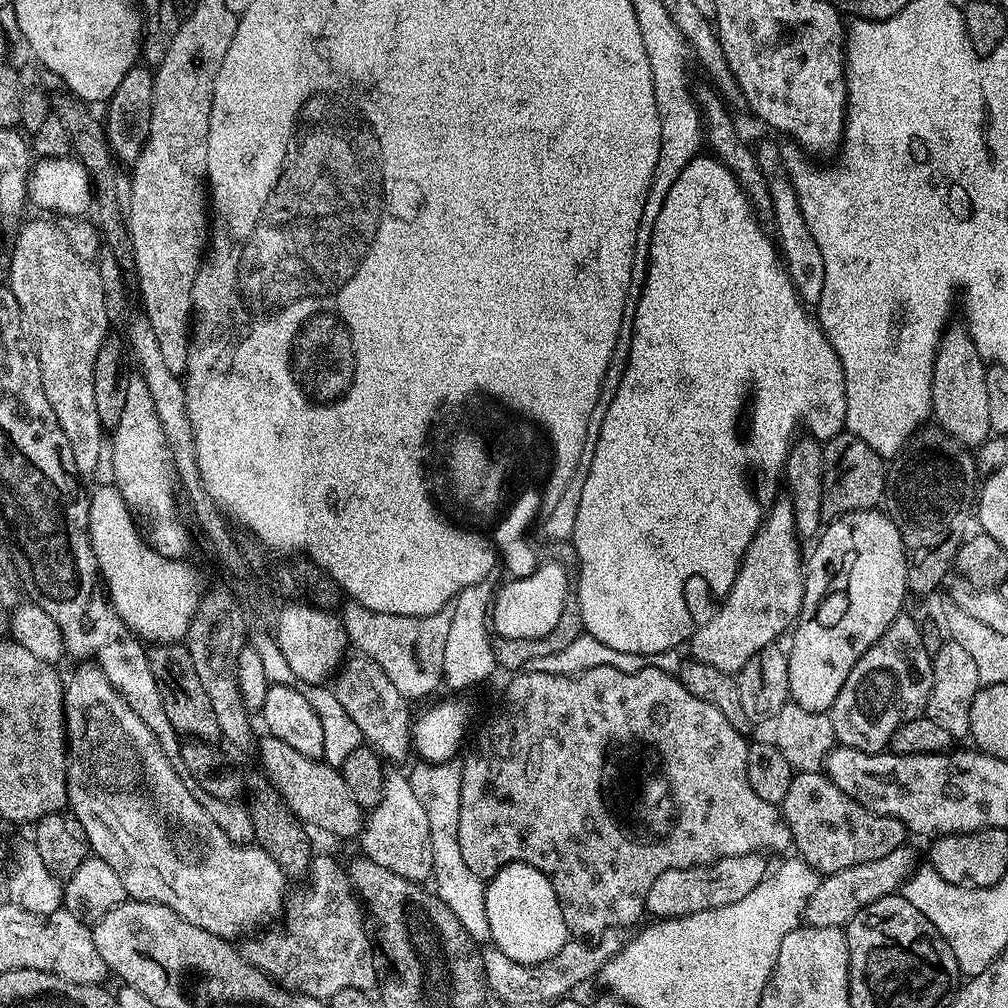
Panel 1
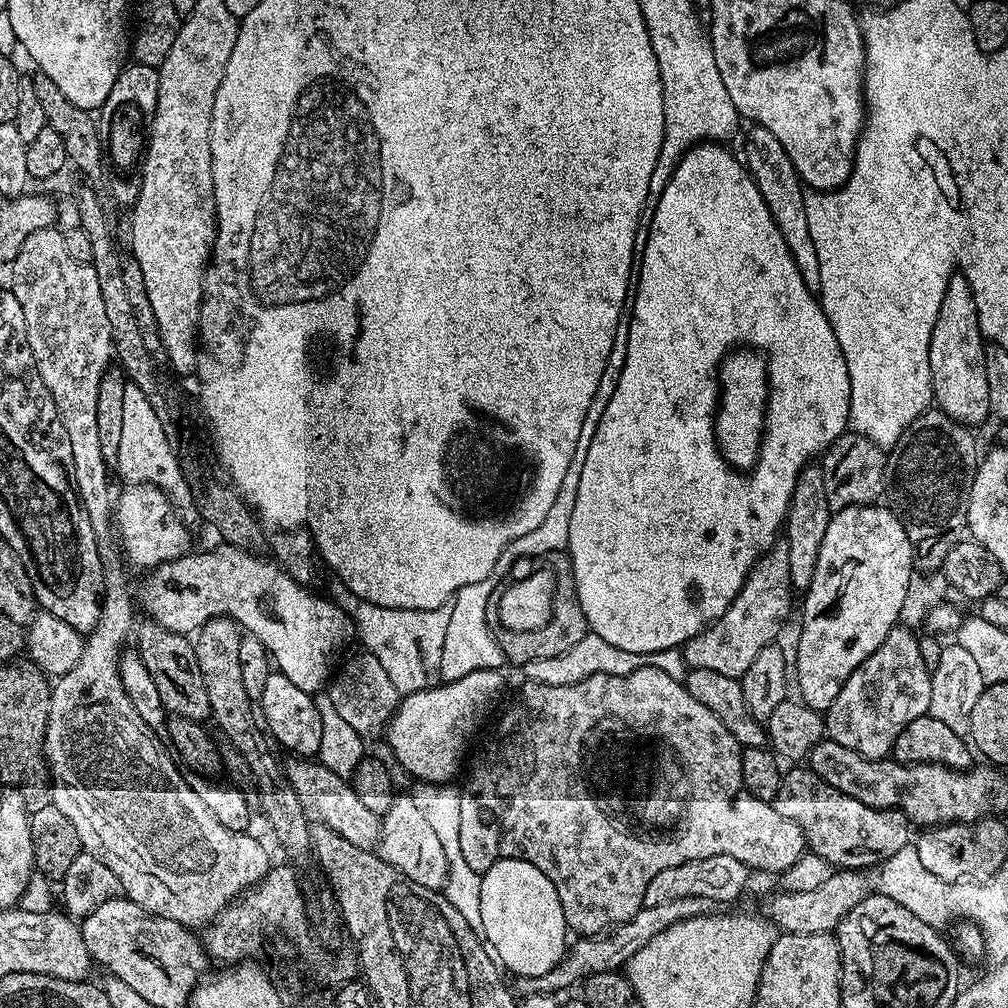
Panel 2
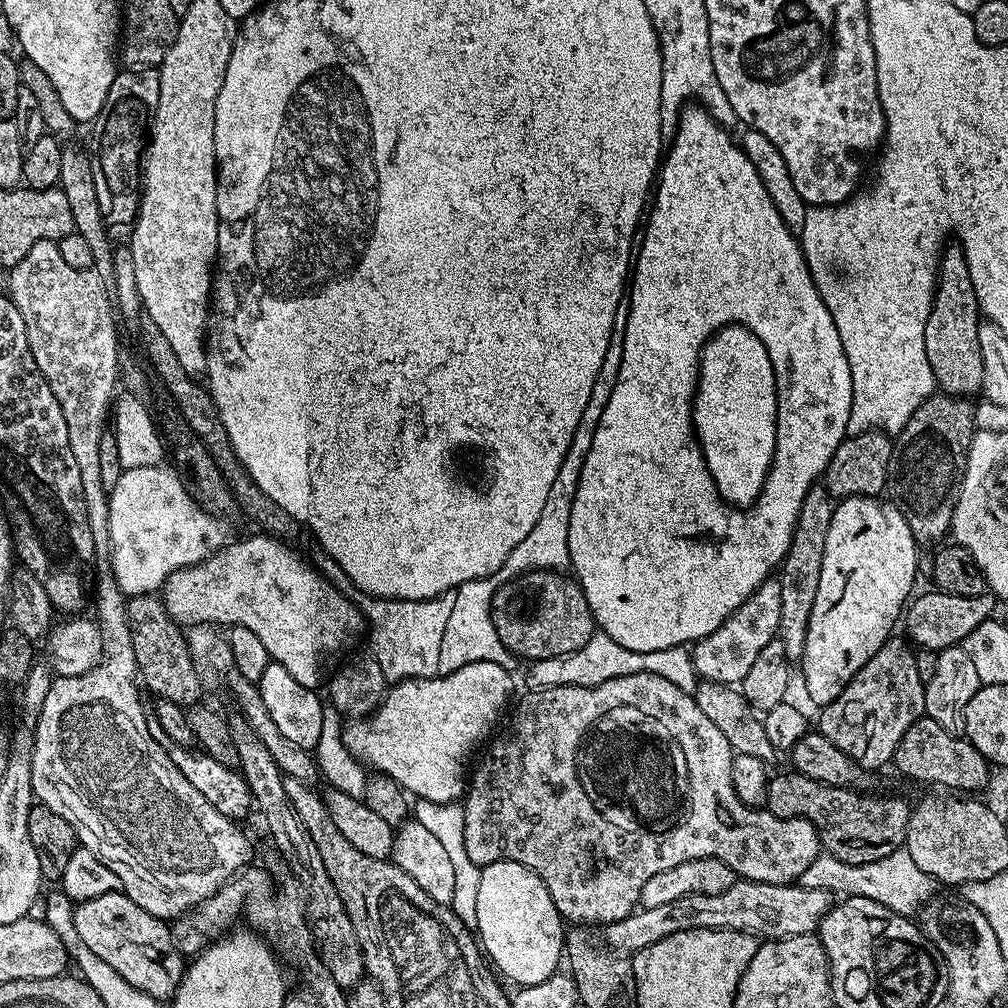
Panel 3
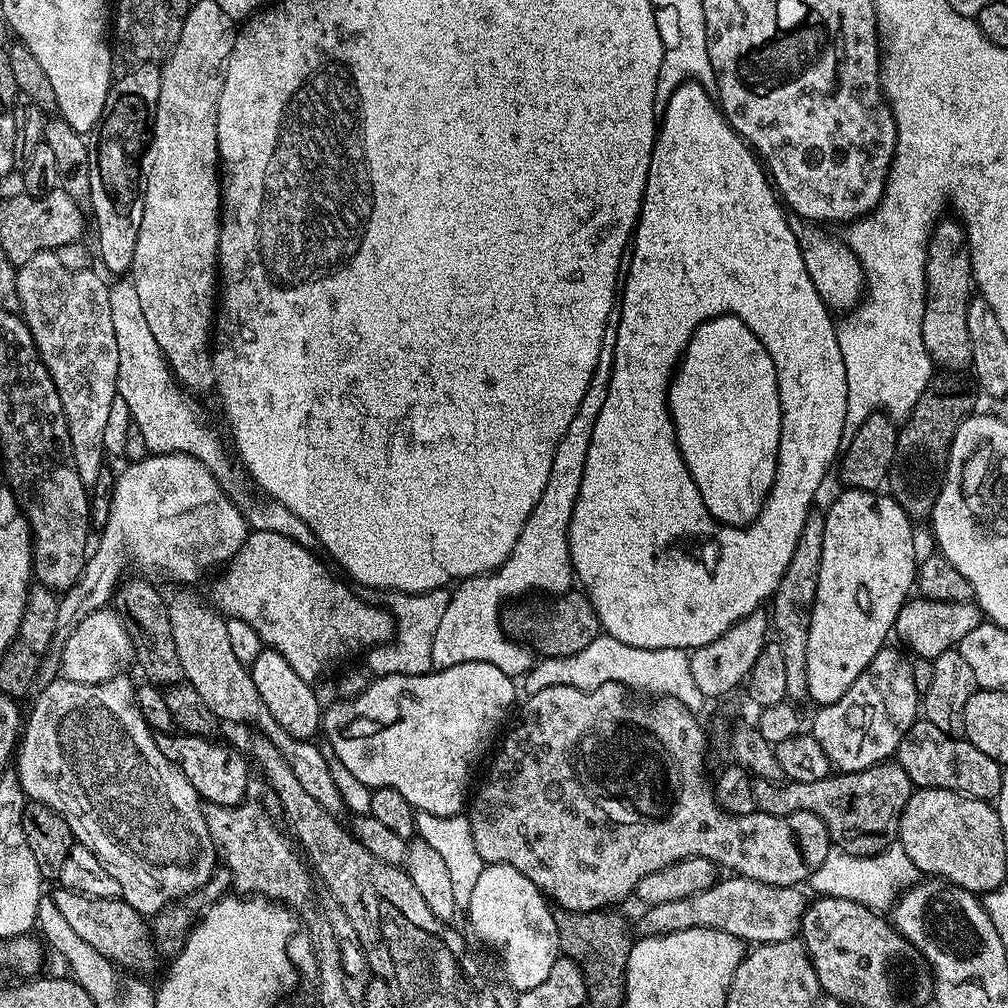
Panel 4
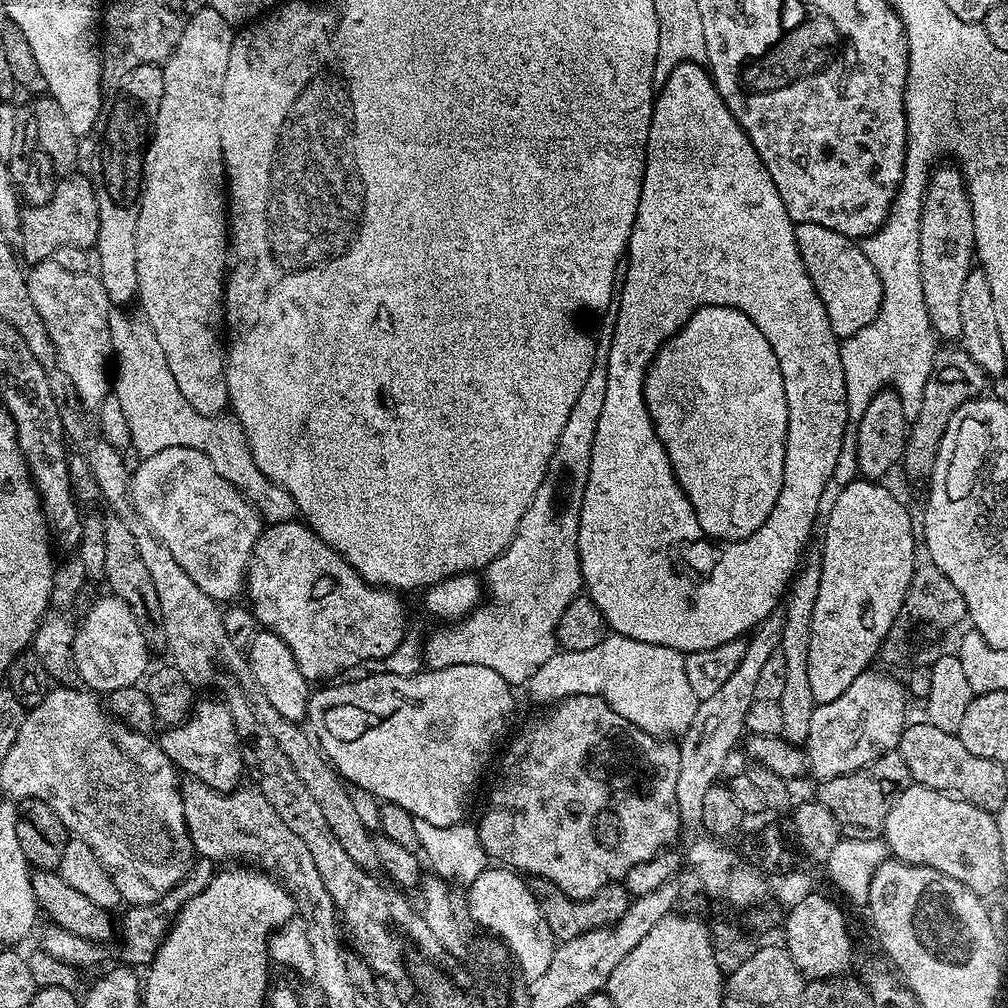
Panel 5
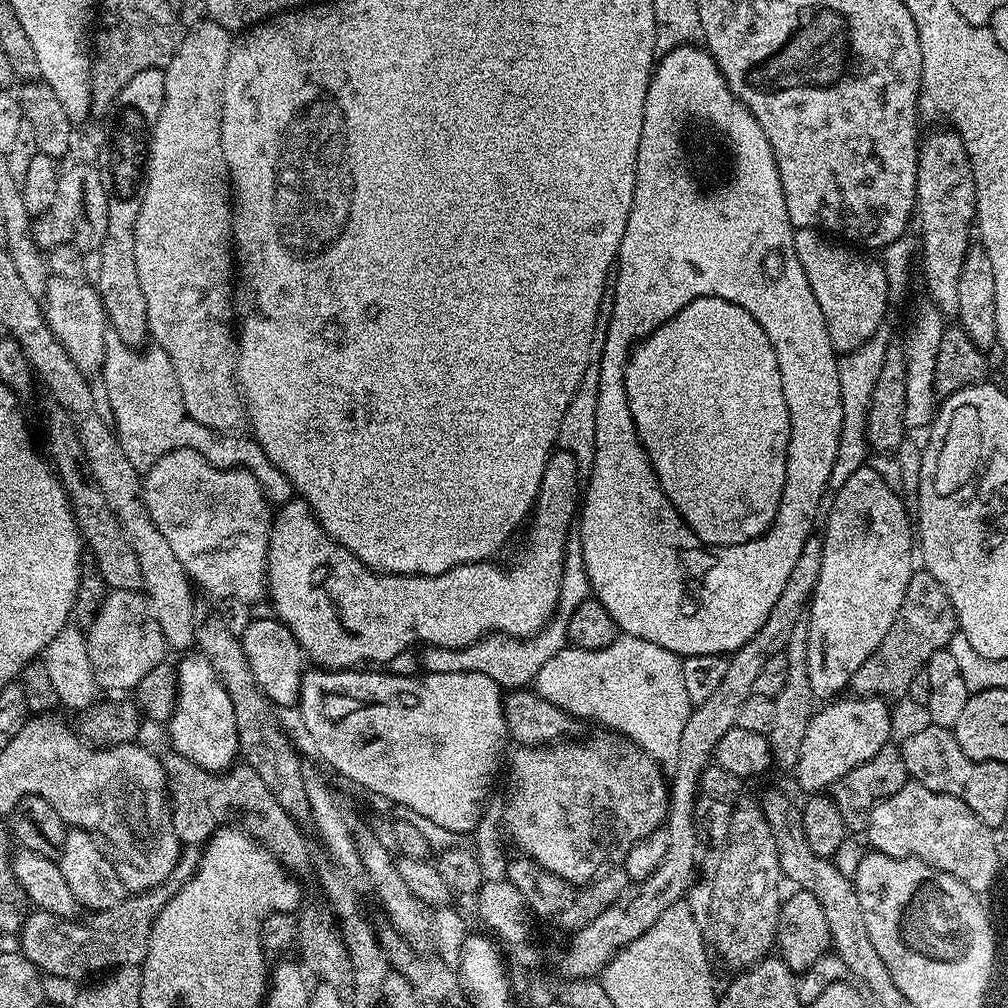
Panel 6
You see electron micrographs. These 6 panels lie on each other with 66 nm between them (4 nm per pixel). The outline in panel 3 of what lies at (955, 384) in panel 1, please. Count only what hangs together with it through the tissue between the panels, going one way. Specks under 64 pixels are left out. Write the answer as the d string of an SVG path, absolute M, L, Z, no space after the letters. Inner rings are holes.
M952 242L940 254L940 267L936 269L936 290L932 293L930 318L926 318L926 358L934 374L939 391L950 396L972 398L981 391L982 359L978 348L978 328L982 321L980 315L980 296L976 293L974 273L966 262L966 254L959 243Z

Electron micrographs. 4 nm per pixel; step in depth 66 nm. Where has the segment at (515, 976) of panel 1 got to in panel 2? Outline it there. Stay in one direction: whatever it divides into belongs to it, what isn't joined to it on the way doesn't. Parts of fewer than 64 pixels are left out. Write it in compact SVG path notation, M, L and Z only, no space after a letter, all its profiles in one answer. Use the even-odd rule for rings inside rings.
M676 898L674 902L661 902L658 906L644 906L638 910L638 914L634 914L634 918L626 918L626 922L614 922L614 926L606 926L592 936L580 936L576 938L576 941L573 939L567 952L548 973L540 977L515 977L514 983L517 988L515 991L521 997L533 996L539 992L560 994L563 988L570 987L575 980L576 983L582 982L588 976L599 972L623 969L628 960L634 958L634 954L638 954L638 950L642 950L646 942L650 942L650 938L658 938L662 930L670 930L670 926L678 922L711 913L713 908L711 900L702 898Z

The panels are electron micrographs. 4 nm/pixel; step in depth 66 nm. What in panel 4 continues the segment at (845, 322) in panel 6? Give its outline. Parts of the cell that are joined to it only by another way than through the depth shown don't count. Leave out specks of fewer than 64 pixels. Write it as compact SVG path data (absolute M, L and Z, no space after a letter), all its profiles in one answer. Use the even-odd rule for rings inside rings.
M816 222L797 223L796 241L802 250L802 262L806 262L810 282L814 282L814 290L818 290L828 309L836 314L844 314L860 303L866 291L864 271L854 250L850 250L850 246L839 235L831 236L824 228L827 227Z

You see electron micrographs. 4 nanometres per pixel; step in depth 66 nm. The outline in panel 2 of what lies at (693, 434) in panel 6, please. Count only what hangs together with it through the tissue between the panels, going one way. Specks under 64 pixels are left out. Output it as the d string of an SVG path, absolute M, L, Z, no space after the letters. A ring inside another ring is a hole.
M733 350L720 363L716 406L716 444L724 461L737 470L748 470L760 459L768 415L768 366L755 350Z

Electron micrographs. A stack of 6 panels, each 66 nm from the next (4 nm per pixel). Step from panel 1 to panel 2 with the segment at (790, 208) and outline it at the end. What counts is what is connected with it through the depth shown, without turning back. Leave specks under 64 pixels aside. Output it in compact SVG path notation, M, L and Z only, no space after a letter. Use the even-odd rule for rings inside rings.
M756 125L749 129L744 142L743 163L755 179L759 193L762 194L763 201L766 202L767 209L770 210L771 217L774 218L775 225L778 226L779 233L782 234L783 241L786 242L787 249L794 258L795 265L798 266L802 280L813 294L817 293L821 286L821 270L814 240L810 237L810 228L807 225L806 192L803 181L794 170L793 163L790 162L789 155L786 154L781 142L770 130Z

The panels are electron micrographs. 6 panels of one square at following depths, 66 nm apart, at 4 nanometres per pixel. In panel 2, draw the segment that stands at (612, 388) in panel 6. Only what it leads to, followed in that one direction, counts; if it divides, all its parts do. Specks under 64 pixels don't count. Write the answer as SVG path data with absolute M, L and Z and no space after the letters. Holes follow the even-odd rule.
M720 142L693 143L692 148L678 162L658 202L651 209L652 220L647 221L646 250L642 250L642 262L638 265L634 295L630 300L632 317L628 323L630 334L626 342L626 362L622 362L618 386L614 386L614 394L610 394L610 402L606 402L602 418L591 429L590 450L586 450L586 458L582 462L582 478L578 478L574 514L570 514L570 538L566 556L572 559L572 580L576 583L574 600L586 614L590 631L598 634L598 638L606 638L610 646L618 646L618 650L647 654L664 652L668 648L679 649L687 640L694 638L703 628L717 620L730 606L730 602L734 602L738 590L742 590L752 567L777 543L794 492L796 476L805 464L827 452L828 445L844 435L849 427L850 374L846 370L846 358L842 358L842 346L838 346L838 338L834 338L834 330L819 299L802 280L798 266L795 265L762 194L759 193L755 179L745 165L737 157L736 161L724 148L727 147ZM737 346L747 346L761 353L768 366L765 438L760 445L760 459L747 474L741 474L724 461L724 455L716 444L714 419L718 403L720 363Z

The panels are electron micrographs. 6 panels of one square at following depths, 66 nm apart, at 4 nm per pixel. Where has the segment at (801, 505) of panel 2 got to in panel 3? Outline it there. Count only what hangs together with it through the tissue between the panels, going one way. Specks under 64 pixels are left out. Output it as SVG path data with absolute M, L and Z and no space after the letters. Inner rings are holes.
M814 486L798 510L798 522L794 526L794 538L790 538L790 550L778 569L778 579L782 590L782 614L778 618L780 630L778 638L786 646L786 658L790 662L804 659L806 650L806 630L810 622L810 610L814 610L814 598L818 595L818 578L822 578L822 554L826 546L826 534L830 534L830 518L836 504L827 487Z

